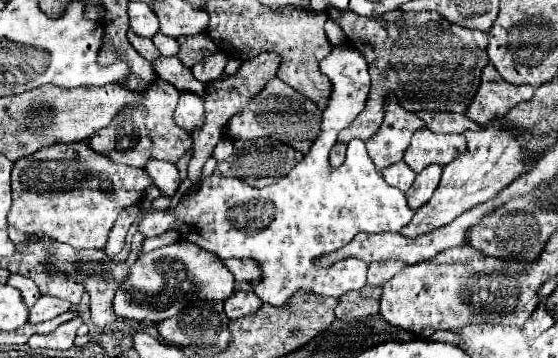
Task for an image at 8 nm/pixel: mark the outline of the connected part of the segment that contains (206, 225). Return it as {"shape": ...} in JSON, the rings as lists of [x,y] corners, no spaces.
{"shape":[[[337,46],[331,56],[321,62],[321,72],[329,74],[333,82],[329,106],[323,110],[321,134],[309,154],[291,168],[289,176],[265,188],[253,188],[239,178],[211,174],[199,190],[181,196],[173,208],[159,210],[151,200],[143,200],[139,208],[139,232],[145,238],[155,238],[169,230],[181,236],[181,222],[185,222],[189,226],[189,234],[183,238],[185,242],[193,242],[219,258],[257,260],[263,272],[257,294],[263,302],[277,308],[297,290],[339,298],[349,290],[363,288],[367,276],[365,262],[347,258],[329,268],[315,268],[313,260],[345,246],[359,232],[401,232],[417,210],[407,204],[399,188],[383,180],[361,140],[355,138],[347,144],[347,158],[339,168],[331,166],[329,152],[337,142],[337,134],[363,110],[371,78],[365,58],[359,56],[359,50],[347,46]]]}

